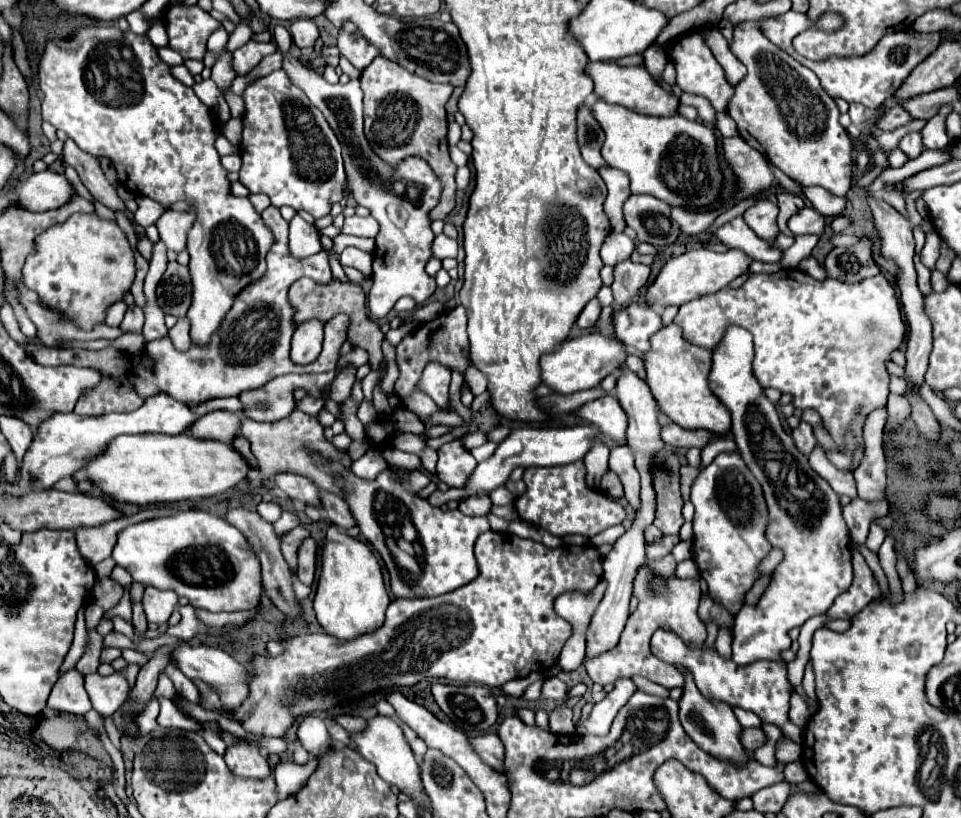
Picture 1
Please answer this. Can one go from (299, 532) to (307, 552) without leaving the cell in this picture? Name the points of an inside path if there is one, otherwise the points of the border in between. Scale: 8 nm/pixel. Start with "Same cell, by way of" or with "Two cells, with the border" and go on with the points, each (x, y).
Two cells, with the border (294, 571), (297, 569), (297, 552), (299, 546), (303, 543), (304, 539), (307, 539), (310, 536)

